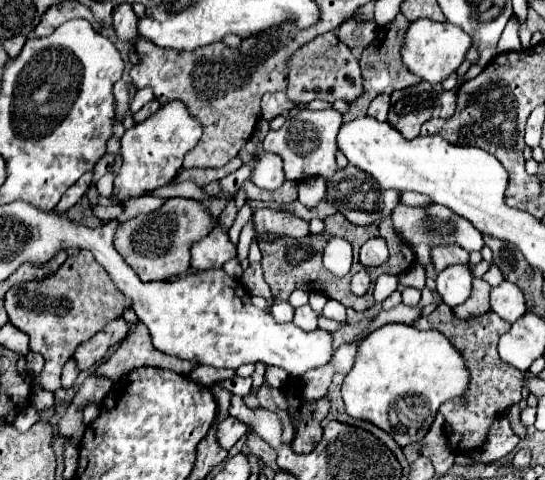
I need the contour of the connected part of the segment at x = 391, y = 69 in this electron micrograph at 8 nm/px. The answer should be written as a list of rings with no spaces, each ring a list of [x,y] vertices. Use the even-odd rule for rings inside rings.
[[[377,31],[375,41],[363,51],[359,65],[365,79],[363,95],[355,103],[351,103],[349,113],[343,115],[343,123],[349,123],[357,117],[365,117],[369,103],[377,95],[393,93],[397,89],[405,89],[421,81],[419,77],[409,73],[409,69],[401,63],[399,57],[381,57],[381,31]]]

